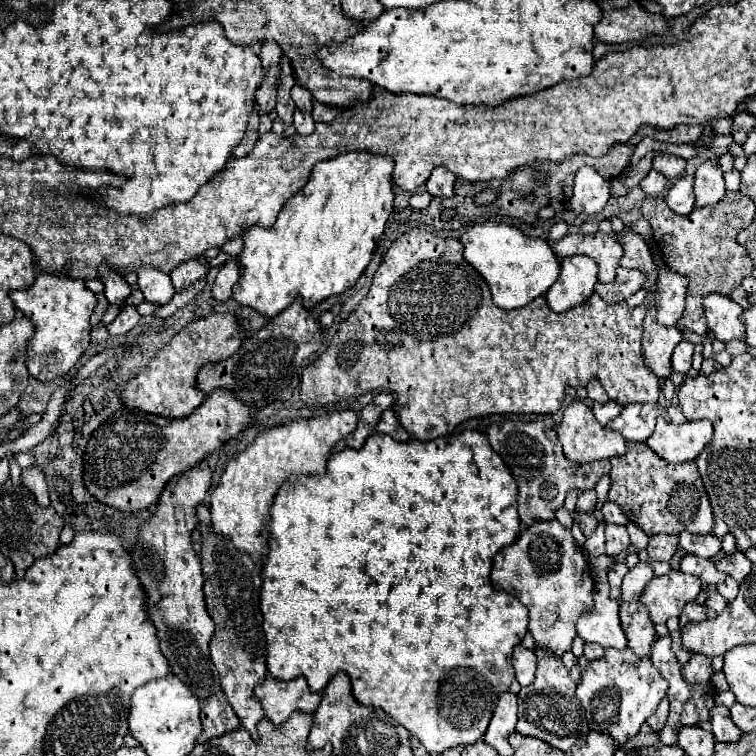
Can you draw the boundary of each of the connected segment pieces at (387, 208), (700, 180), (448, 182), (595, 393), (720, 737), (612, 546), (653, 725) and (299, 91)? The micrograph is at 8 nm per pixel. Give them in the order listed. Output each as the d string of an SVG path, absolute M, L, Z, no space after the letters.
M366 151L344 153L314 165L308 183L300 193L286 201L272 227L252 225L246 233L242 233L244 247L238 255L240 279L232 289L232 299L240 307L250 307L264 317L274 317L286 309L296 295L302 299L306 309L312 309L324 299L354 287L368 267L384 233L384 225L392 213L392 169L394 161L390 157L380 157Z
M704 161L698 167L694 193L696 193L696 207L714 205L726 195L724 173L716 161Z
M436 167L430 175L430 179L426 181L426 191L434 197L452 197L454 195L454 183L456 183L454 173L450 173L444 167Z
M596 379L586 385L586 391L588 391L588 397L590 397L592 401L598 401L598 403L608 403L608 401L610 401L608 395L606 395L606 391L602 389L602 385L600 385Z
M714 705L714 709L710 709L710 729L716 741L724 741L724 743L738 741L738 737L742 735L742 731L730 719L728 707L724 705Z
M606 525L606 555L622 555L630 545L630 537L624 525Z
M664 697L664 699L660 701L658 709L648 717L646 723L650 725L650 729L652 729L654 733L660 733L662 727L664 727L664 723L666 723L666 717L668 717L668 697Z
M294 85L294 89L292 89L292 99L294 99L294 103L296 103L296 107L300 109L300 111L312 111L312 93L306 89L306 87L302 87L302 85Z

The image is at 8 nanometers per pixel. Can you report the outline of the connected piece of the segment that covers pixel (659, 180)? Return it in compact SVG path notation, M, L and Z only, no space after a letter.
M652 169L652 171L640 181L640 187L642 187L648 195L660 195L660 193L664 191L666 183L668 183L668 179L666 179L664 175L660 175L658 171Z

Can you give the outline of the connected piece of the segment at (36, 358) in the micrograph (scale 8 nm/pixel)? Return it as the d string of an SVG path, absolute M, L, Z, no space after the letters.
M38 273L36 281L26 291L10 291L14 307L34 323L34 335L26 345L26 367L28 373L46 383L64 377L90 343L90 315L96 307L96 295L86 289L82 279L52 277Z

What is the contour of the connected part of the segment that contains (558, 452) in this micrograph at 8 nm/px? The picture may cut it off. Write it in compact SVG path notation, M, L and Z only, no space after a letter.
M546 417L542 421L528 423L532 425L530 435L534 435L534 455L502 455L502 461L512 471L518 483L518 515L522 525L530 527L538 521L552 521L556 509L564 505L566 493L570 489L594 489L602 475L610 473L610 461L592 461L592 463L574 463L568 461L562 453L562 445L556 435L556 421Z

